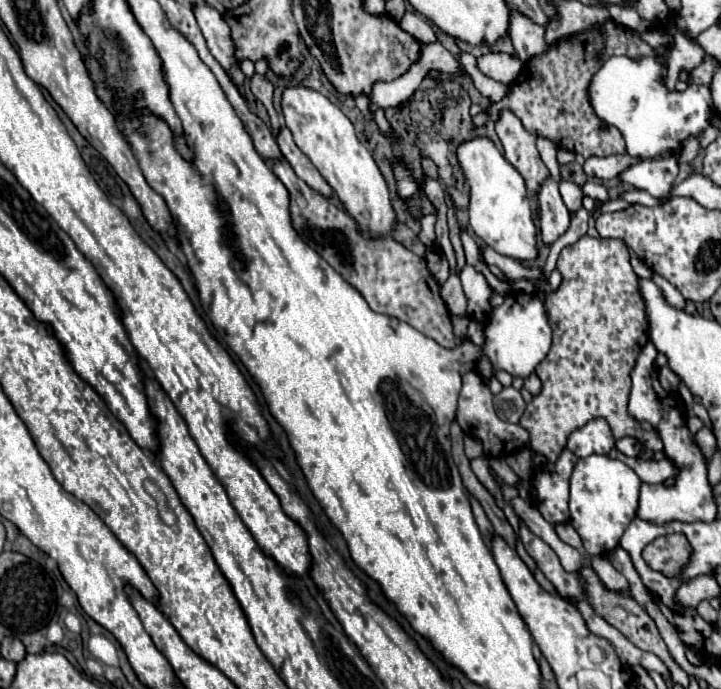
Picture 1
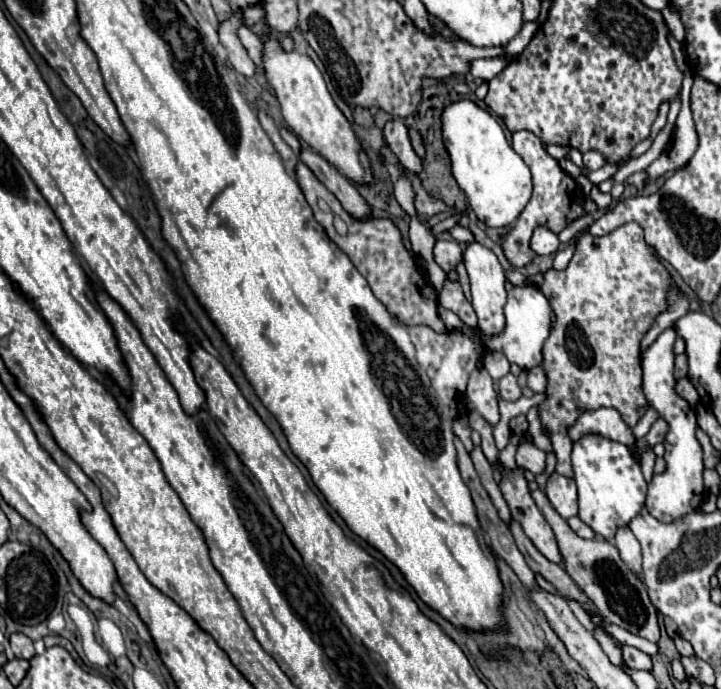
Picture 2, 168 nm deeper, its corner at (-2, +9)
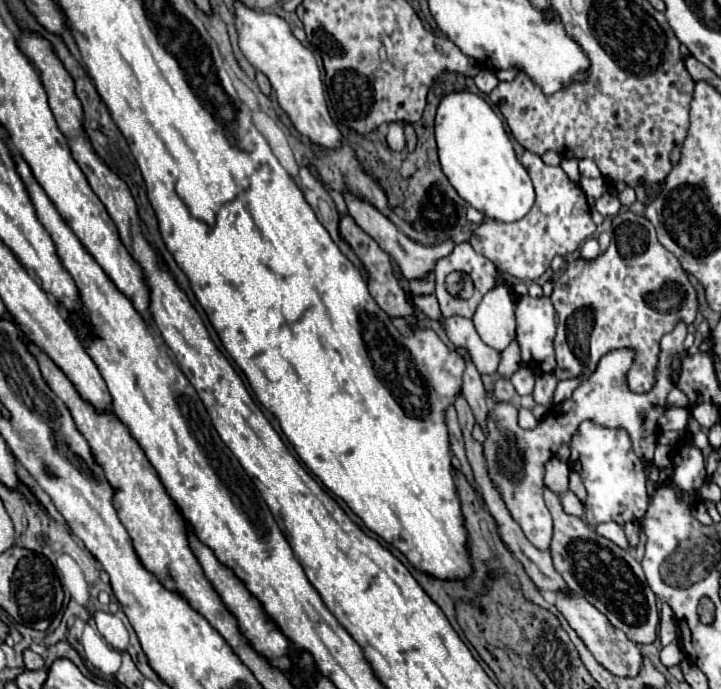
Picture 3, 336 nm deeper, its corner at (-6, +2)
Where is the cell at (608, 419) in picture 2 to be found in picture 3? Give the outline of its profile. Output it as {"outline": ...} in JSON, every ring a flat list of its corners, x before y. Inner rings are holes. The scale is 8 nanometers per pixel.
{"outline":[[678,324,670,334,662,336,662,342,660,342,660,354,659,364,656,370,656,386,648,392,648,394,636,394,628,388,628,382,626,382,626,374,628,374,628,368,632,366,632,360,634,360,634,352,630,348,618,348,618,350,612,350,608,354,604,354,600,358,600,364,596,366,596,372,592,372,572,394,572,398,568,398,566,402,558,404,552,408,552,414,548,414,536,428,532,430,524,430,518,426,518,408,510,402,496,402,490,412,488,412,488,422,486,422,486,440,484,440,484,456,486,456,486,466,488,466,488,476,490,480,494,482,496,490,500,492,506,508,510,510,512,518,520,524,522,532,526,534,526,538,540,550,548,550,550,548,550,538,552,538,552,518,550,518,550,512,544,504,544,498,542,498,542,492,544,492,544,464,556,454,556,448,560,448,564,442,570,442,572,434,578,430,578,424,582,420,594,420,596,424,602,424,602,426,610,426,610,428,626,428,630,438,632,438,632,444,634,444,634,452,636,456,644,456,646,462,652,460,654,456,654,448,656,448,656,440,658,440,658,416,662,416,668,408,668,392,672,390,674,382,672,382,672,360,674,356,682,356,684,354,684,338,686,338,686,326,684,324]]}

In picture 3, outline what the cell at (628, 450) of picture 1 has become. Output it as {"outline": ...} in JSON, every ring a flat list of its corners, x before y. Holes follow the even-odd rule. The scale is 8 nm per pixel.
{"outline":[[670,406,666,410,666,414,658,420,660,430,684,430,686,422,688,422,686,414,690,416,690,412,686,412,686,408,674,408,674,406]]}

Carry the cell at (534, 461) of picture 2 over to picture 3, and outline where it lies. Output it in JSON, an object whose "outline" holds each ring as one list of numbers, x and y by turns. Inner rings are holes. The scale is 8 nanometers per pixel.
{"outline":[[556,456,546,464,546,472,544,472,544,482,546,486,556,492,558,496,564,496,564,492,568,492,568,464,560,462]]}

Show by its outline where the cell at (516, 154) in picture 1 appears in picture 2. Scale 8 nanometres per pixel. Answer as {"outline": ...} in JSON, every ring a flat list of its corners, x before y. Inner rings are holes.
{"outline":[[516,131,512,133,512,149,524,159,524,163,530,167,532,171,532,181,534,181,534,193,526,205,526,209,522,211,522,215,518,217,514,229,506,235,502,247,504,247,504,253,508,257,508,261,514,265,514,267,522,267,522,265,528,265,532,259,534,259,534,253,532,249,528,247,530,245,530,237,532,237,532,231,538,227,538,225,546,225,550,227,554,233,560,233,568,223,572,223,574,219,582,217,586,211,584,211,584,193,582,189,578,187,578,183,560,169,558,161,554,157,550,157,542,145,542,141,532,133,532,131]]}

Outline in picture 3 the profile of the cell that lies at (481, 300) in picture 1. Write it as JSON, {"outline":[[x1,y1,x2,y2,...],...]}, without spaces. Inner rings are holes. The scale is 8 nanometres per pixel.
{"outline":[[500,280,498,286,490,290,478,304,474,314,474,326,482,342,502,352,516,336,514,318,516,316,512,316,510,290,504,284,504,280]]}

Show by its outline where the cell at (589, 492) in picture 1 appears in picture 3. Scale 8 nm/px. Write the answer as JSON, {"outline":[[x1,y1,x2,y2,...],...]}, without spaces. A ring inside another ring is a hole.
{"outline":[[584,420,578,432,570,440,570,468,580,474,588,498,586,498,586,518,588,524,596,526,614,520,624,526,626,522,640,520,648,508,646,492,646,472,644,462,634,454,632,442,624,428,600,426,592,420]]}

